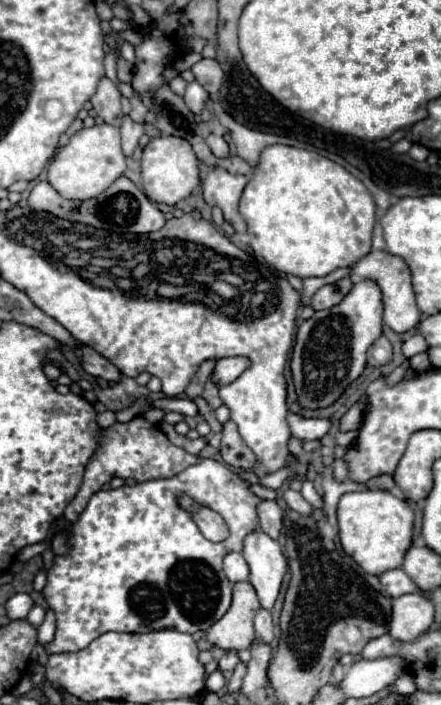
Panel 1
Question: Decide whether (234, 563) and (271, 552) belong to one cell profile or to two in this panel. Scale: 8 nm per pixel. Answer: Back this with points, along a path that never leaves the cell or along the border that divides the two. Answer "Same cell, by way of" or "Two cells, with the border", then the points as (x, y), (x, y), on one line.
Two cells, with the border (242, 552), (245, 561), (247, 561), (247, 563), (249, 564), (250, 575), (248, 580)

